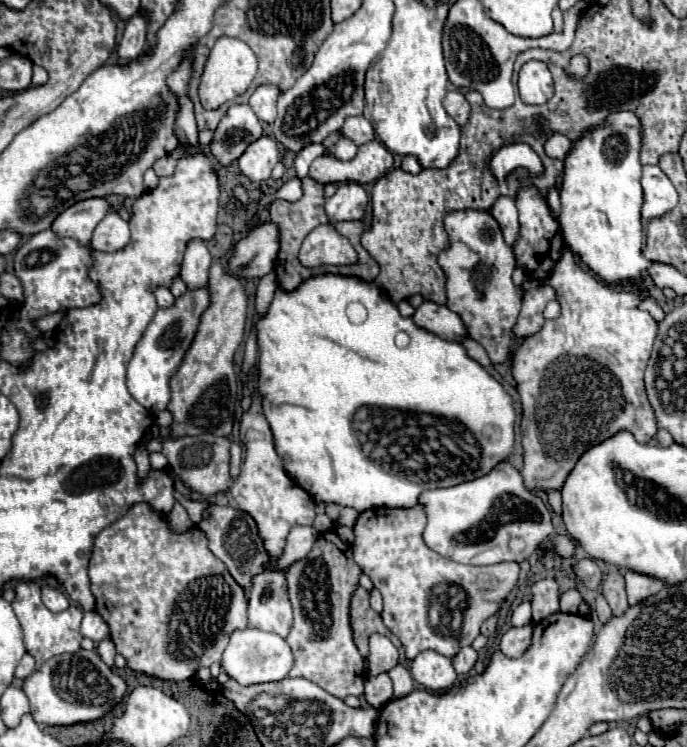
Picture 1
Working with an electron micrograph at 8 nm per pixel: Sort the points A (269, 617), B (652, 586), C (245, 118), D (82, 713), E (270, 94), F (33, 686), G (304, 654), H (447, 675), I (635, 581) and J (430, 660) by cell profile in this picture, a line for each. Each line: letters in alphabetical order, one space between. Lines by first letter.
A
B I
C
D F
E
G
H J

